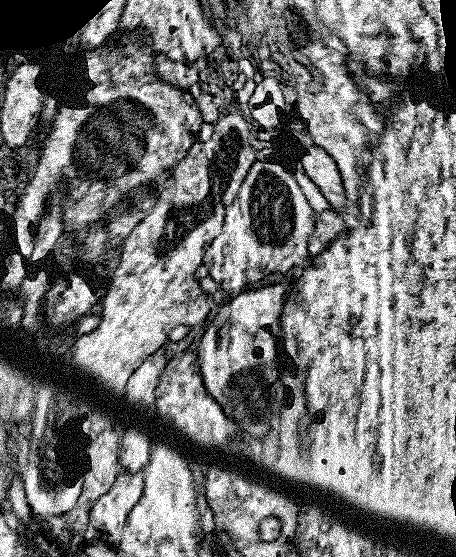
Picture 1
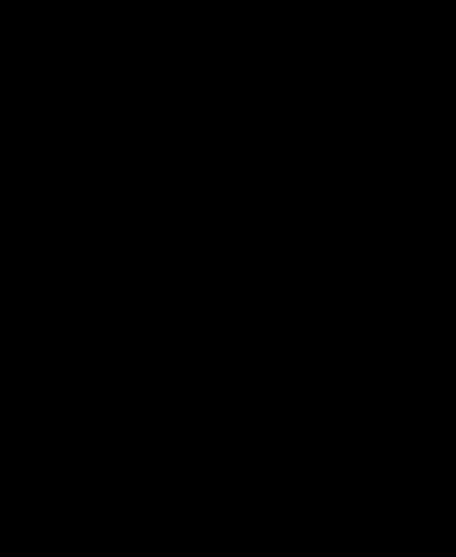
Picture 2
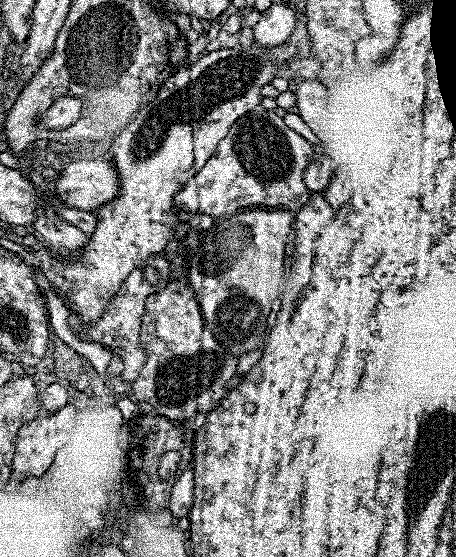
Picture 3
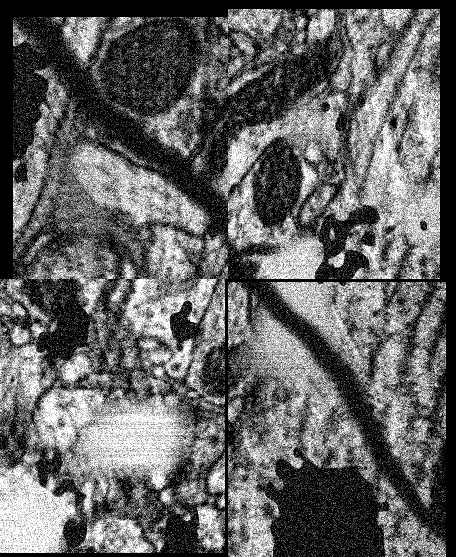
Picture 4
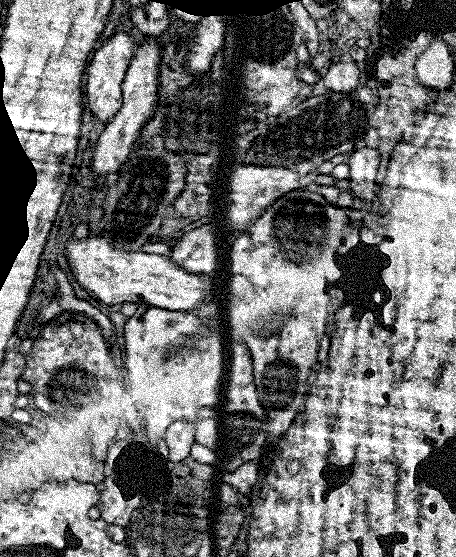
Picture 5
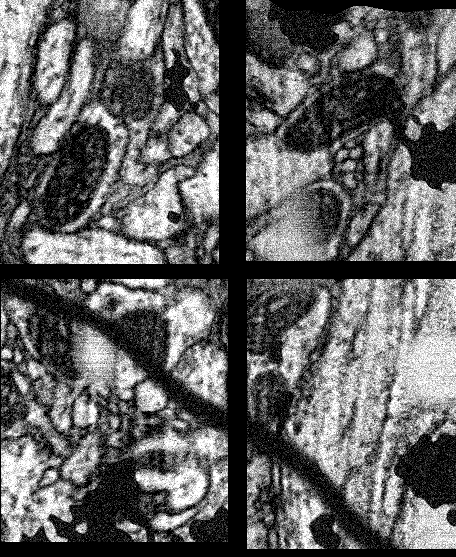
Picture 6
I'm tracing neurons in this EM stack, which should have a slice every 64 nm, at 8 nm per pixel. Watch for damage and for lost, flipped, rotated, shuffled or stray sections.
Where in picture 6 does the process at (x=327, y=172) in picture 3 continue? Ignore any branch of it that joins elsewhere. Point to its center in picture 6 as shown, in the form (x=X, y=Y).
(x=359, y=225)

